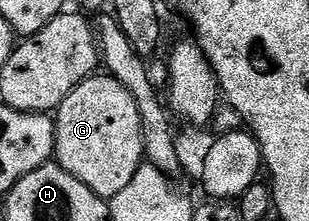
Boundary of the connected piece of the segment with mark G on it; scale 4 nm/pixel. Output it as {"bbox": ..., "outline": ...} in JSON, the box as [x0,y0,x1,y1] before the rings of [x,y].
{"bbox":[55,73,145,200],"outline":[[[107,73],[84,79],[55,112],[57,124],[56,162],[71,177],[83,181],[100,199],[111,200],[131,185],[131,177],[145,159],[145,134],[139,109],[131,93]]]}

